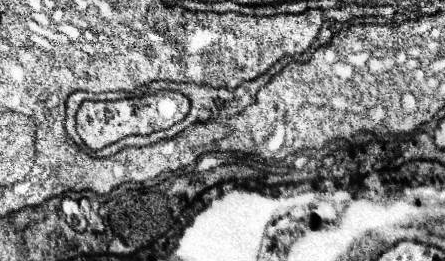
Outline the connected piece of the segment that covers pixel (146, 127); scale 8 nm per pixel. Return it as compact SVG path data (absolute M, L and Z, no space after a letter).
M175 90L163 92L145 92L141 96L123 98L115 102L83 102L77 112L77 132L87 148L101 150L107 144L113 144L129 134L153 134L157 130L167 130L173 124L181 122L189 112L189 98Z

